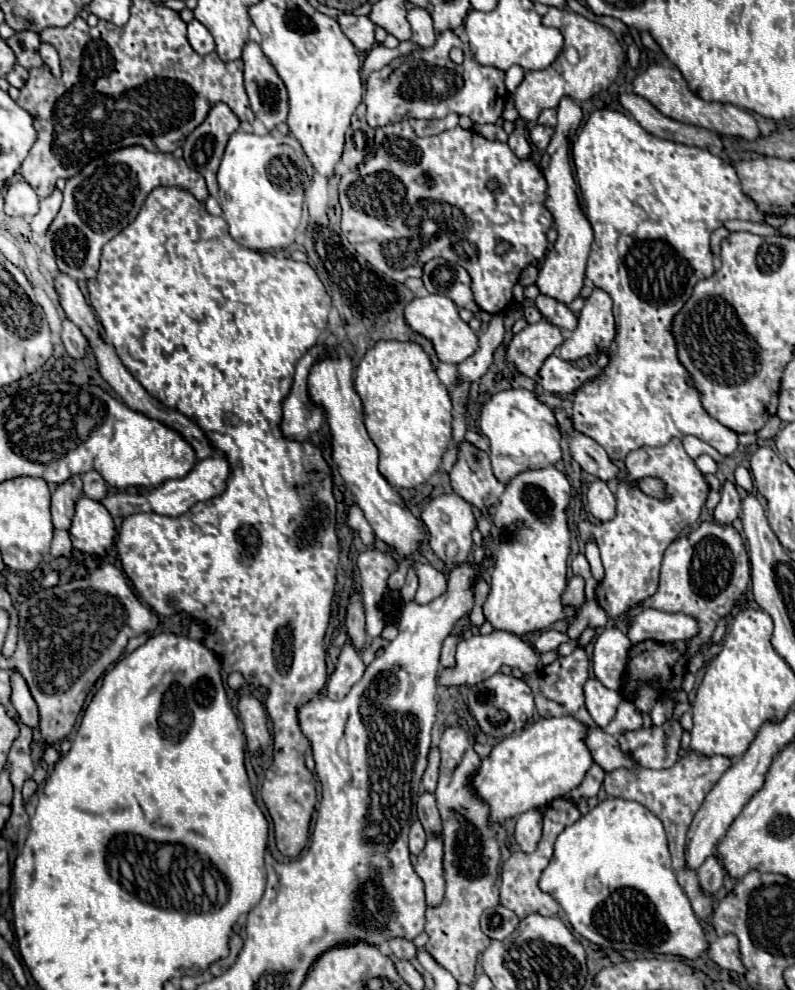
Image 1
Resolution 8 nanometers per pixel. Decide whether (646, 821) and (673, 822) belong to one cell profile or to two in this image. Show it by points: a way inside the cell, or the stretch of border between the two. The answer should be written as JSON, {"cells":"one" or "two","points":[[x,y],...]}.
{"cells":"two","points":[[604,796],[640,802],[640,804],[646,806],[652,814],[655,814],[662,821],[667,834],[672,866],[676,871],[680,886],[690,900]]}

